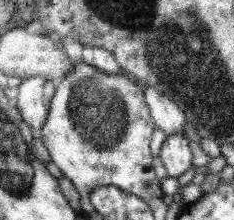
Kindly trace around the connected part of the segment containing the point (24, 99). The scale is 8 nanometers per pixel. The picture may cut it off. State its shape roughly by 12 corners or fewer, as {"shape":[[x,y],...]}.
{"shape":[[34,75],[18,86],[18,110],[33,131],[47,123],[57,79]]}

